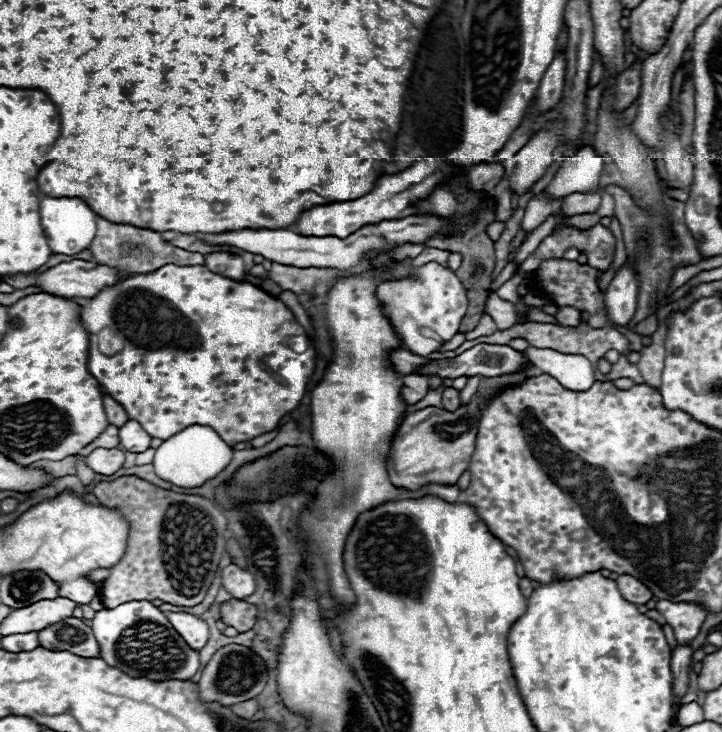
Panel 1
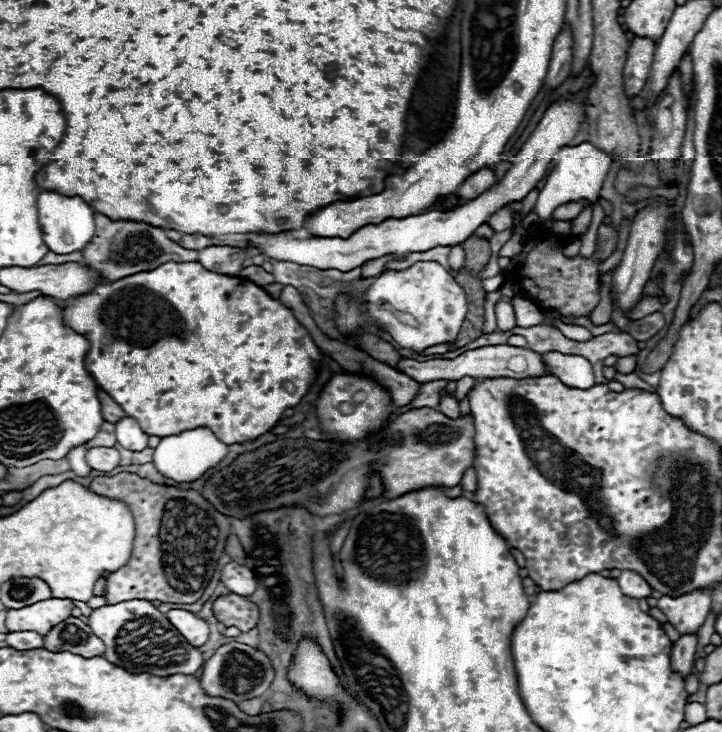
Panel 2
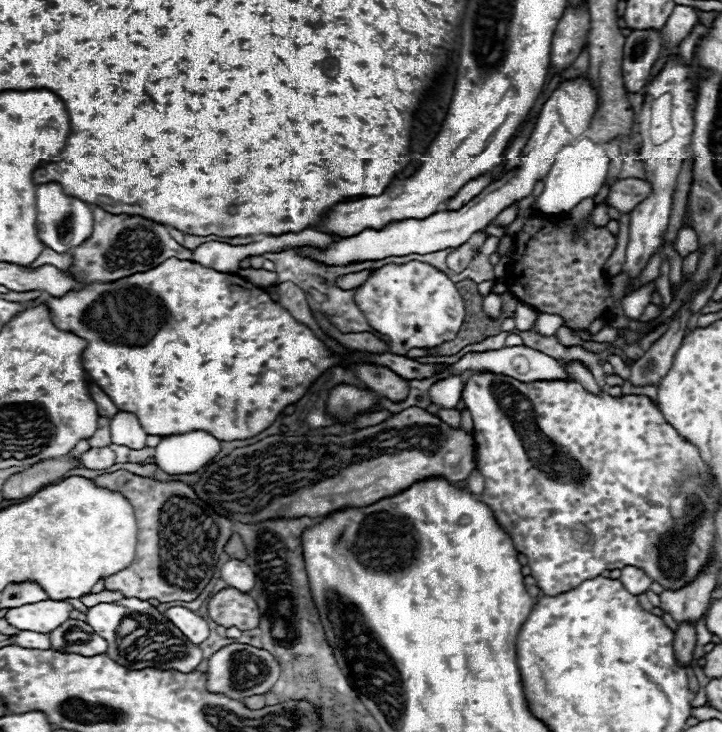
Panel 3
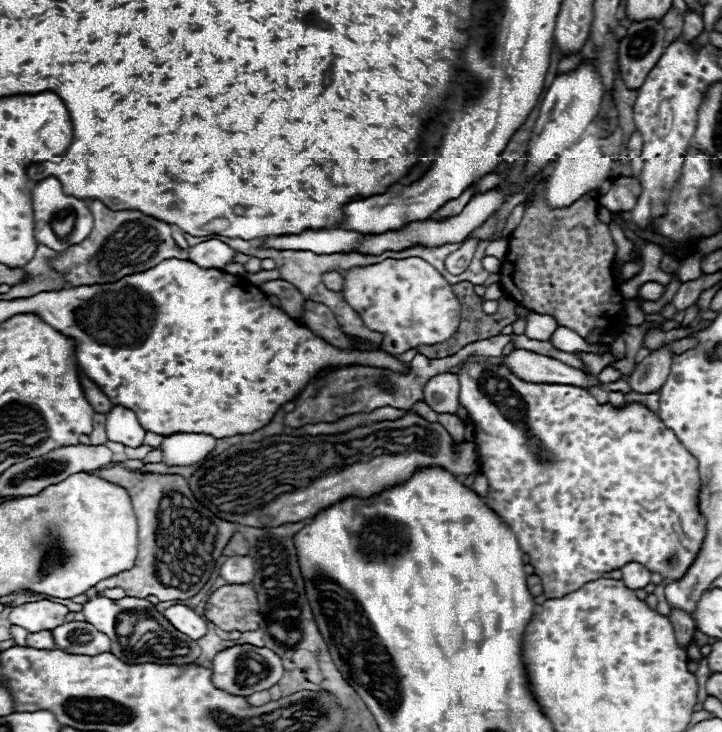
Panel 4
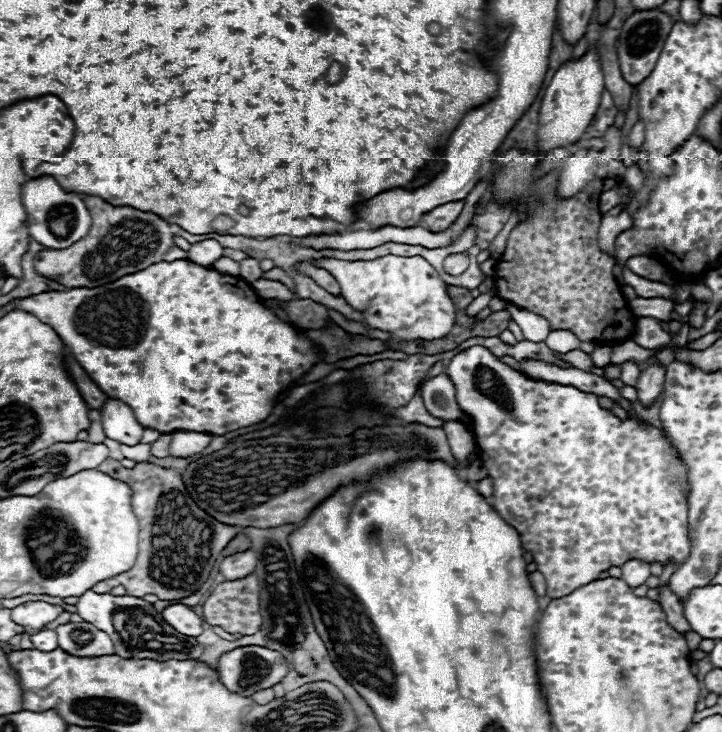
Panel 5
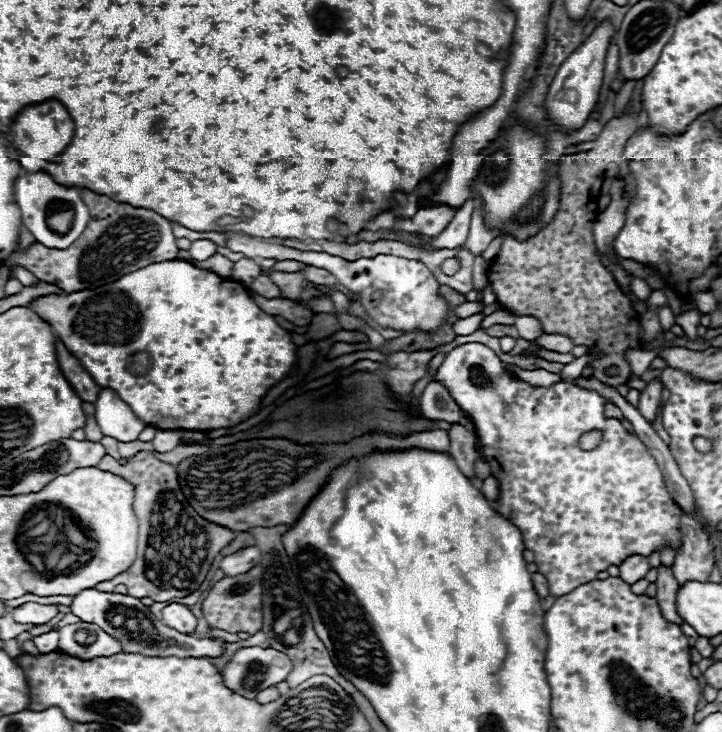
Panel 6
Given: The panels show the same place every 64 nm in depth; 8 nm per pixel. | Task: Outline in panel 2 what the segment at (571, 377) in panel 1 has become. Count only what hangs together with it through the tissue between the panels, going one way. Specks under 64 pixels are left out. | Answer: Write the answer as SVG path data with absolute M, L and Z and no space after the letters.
M546 352L546 354L542 354L542 360L544 360L546 370L570 388L588 390L596 384L592 366L584 356Z

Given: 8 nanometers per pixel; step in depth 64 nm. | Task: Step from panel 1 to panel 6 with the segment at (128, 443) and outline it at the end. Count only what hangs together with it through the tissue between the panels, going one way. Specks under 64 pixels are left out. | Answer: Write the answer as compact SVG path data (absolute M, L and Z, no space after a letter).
M100 388L100 398L94 406L96 406L96 422L102 434L118 442L138 440L138 434L146 428L146 424L134 416L130 406L120 398L116 398L112 390Z

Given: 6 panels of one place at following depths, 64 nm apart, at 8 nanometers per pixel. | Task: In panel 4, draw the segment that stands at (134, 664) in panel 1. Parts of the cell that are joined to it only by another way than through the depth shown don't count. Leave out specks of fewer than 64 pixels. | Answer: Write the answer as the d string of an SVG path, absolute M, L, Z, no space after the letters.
M94 598L84 604L82 614L88 624L96 626L96 630L104 632L110 638L110 652L120 658L122 662L136 662L136 664L194 664L200 658L198 642L192 642L186 634L178 632L158 610L144 598L122 598L122 600L108 600L108 598Z

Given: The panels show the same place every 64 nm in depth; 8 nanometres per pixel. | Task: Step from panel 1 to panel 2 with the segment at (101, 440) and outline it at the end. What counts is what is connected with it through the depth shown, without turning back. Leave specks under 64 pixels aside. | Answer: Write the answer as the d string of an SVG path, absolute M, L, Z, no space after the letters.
M100 430L98 434L96 434L96 438L92 438L88 444L86 444L86 448L90 450L90 448L96 448L96 446L106 446L106 448L112 448L116 444L116 436L112 434L112 432L104 432L104 430Z

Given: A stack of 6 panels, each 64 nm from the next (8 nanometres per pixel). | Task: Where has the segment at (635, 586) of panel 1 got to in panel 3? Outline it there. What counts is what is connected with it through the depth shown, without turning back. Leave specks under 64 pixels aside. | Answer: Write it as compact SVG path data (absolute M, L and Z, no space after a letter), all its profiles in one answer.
M634 566L622 568L620 582L622 582L622 586L624 586L630 594L634 594L634 596L644 594L646 590L650 590L650 584L652 584L652 580L650 580L642 570L636 570Z

